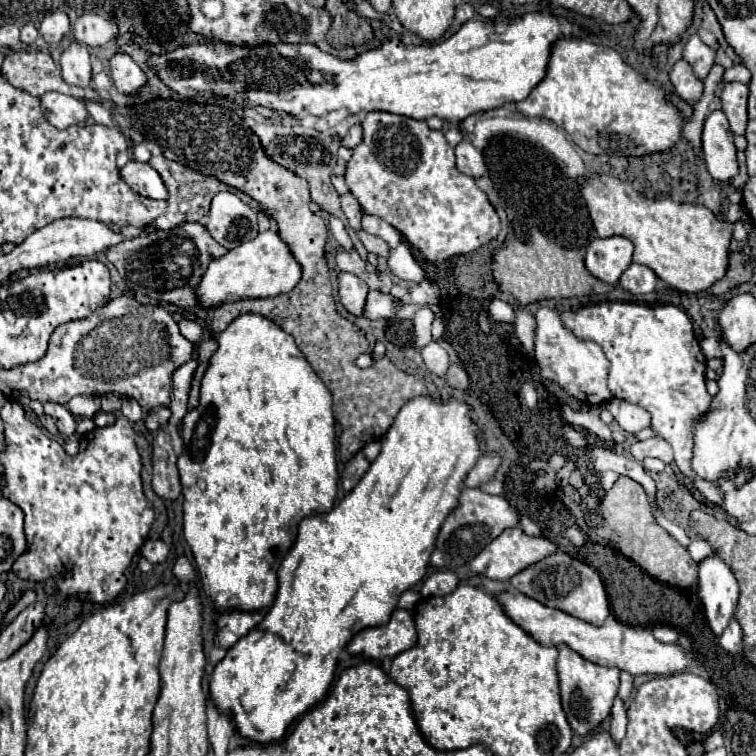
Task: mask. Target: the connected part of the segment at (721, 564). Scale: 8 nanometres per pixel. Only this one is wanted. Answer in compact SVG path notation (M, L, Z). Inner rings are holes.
M711 553L699 563L699 599L709 627L715 635L721 635L735 615L739 587L733 571L717 553Z

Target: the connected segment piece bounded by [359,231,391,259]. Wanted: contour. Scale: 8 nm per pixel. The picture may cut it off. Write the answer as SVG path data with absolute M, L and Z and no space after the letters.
M359 231L359 239L361 239L361 243L365 245L365 249L367 251L371 251L371 253L375 253L377 257L389 257L389 253L391 253L391 249L389 249L389 245L383 241L383 239L379 239L379 237L375 237L375 235L369 235L369 233L365 233L365 231Z

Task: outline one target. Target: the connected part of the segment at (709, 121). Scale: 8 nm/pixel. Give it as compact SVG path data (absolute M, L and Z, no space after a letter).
M713 111L705 119L701 139L703 139L703 159L709 169L709 175L715 181L731 183L739 167L735 159L733 133L729 129L729 121L723 111Z

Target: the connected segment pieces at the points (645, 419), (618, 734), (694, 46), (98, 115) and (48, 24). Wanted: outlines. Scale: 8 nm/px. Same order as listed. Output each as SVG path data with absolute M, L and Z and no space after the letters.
M611 399L611 401L607 401L605 407L611 411L615 421L619 423L619 427L631 435L649 427L649 421L651 421L649 411L641 409L639 405L633 405L633 403L621 401L621 399Z
M615 697L615 703L611 707L611 735L613 741L621 741L625 737L625 727L627 727L627 709L625 703L621 701L621 697Z
M695 33L683 47L683 59L691 63L695 75L703 81L715 63L715 51L701 41L699 33Z
M83 99L83 103L85 103L85 109L89 111L89 115L97 121L97 123L103 123L103 125L117 125L113 119L111 119L111 113L101 105L101 103L97 103L97 101L85 101Z
M51 13L41 21L39 33L49 45L57 45L69 33L69 17L65 13Z

